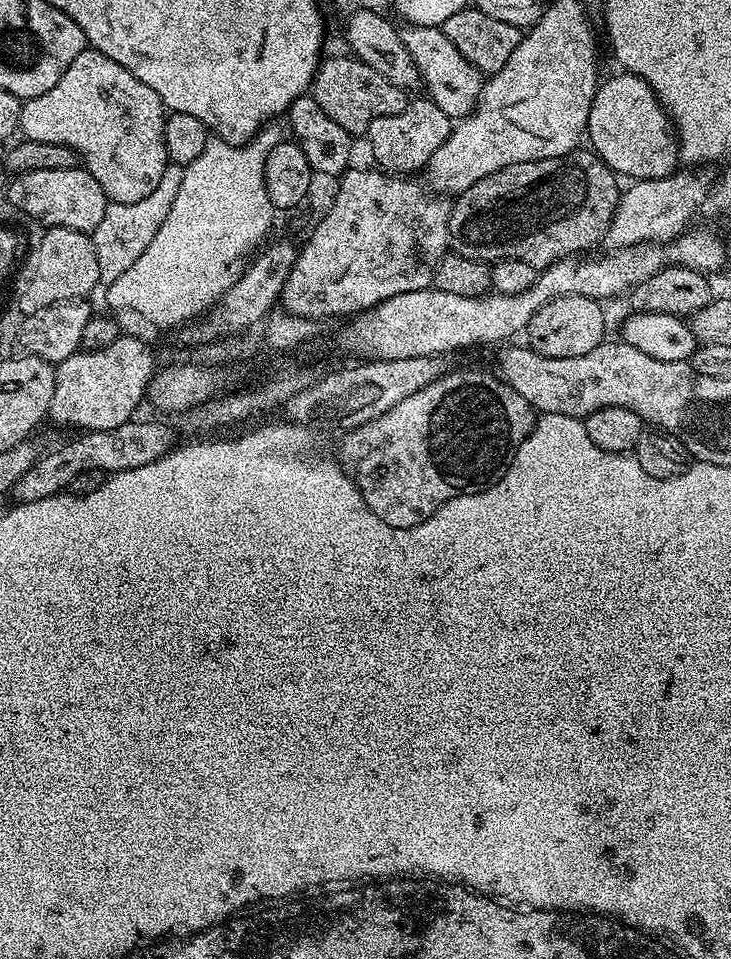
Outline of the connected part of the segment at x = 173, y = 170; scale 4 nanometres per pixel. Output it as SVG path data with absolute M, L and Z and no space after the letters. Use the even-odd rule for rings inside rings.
M169 163L162 172L158 185L146 198L134 203L105 205L102 221L90 234L90 241L99 266L97 283L104 288L112 285L138 260L142 251L153 241L174 203L178 183L177 165Z

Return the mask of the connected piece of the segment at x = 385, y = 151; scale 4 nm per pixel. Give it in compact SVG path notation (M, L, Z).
M421 98L413 99L402 110L402 114L392 114L386 118L376 118L370 122L366 133L368 148L372 151L372 156L377 160L379 167L388 174L412 174L427 169L430 158L448 141L449 134L452 133L454 122L432 100Z

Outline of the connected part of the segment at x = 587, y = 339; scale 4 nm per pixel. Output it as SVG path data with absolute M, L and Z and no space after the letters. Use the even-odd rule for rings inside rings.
M559 296L542 310L530 318L526 329L527 347L540 356L550 358L578 358L582 354L590 354L598 345L605 343L604 336L604 308L605 305L588 296Z

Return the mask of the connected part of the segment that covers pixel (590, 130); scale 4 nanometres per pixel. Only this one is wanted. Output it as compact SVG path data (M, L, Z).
M621 71L620 76L612 76L601 83L592 100L592 109L588 115L587 139L592 139L595 155L604 159L605 164L621 177L630 177L633 181L664 179L670 175L668 159L674 156L674 124L660 104L660 99L652 93L650 85L640 76Z

